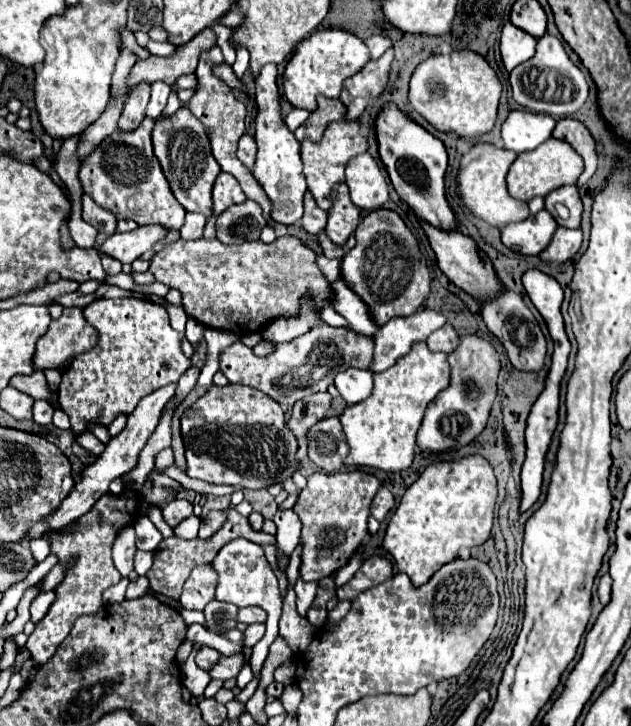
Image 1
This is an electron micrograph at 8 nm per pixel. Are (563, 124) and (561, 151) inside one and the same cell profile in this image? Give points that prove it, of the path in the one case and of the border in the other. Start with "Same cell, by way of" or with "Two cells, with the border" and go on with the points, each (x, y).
Two cells, with the border (552, 137), (569, 143), (574, 148), (574, 151), (580, 155), (581, 160), (583, 160), (584, 170), (580, 177), (578, 177), (577, 184)

